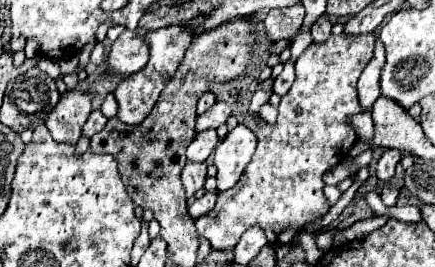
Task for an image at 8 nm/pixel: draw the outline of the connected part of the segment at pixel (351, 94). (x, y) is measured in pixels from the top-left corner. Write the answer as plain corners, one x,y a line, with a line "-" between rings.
332,35
328,41
320,45
310,45
300,59
296,61
296,79
290,87
290,91
282,97
278,107
278,121
276,125
258,125
254,123
252,115
246,115
244,123
256,133
258,147
250,161
250,165
244,169
244,181
240,179
238,185
234,185
228,191
218,193
218,201
206,217
200,217
196,223
196,229
200,237
206,237
216,251
234,251
244,231
258,225
266,231
268,243
272,247
278,245
290,245
296,235
300,235
310,223
316,219
322,219
330,205
324,197
324,181
322,175
336,167
346,153
342,151
344,141
350,137
354,141
354,129
346,123
348,115
360,113
360,101
356,91
356,81
366,67
366,63
372,59
374,51
374,35

